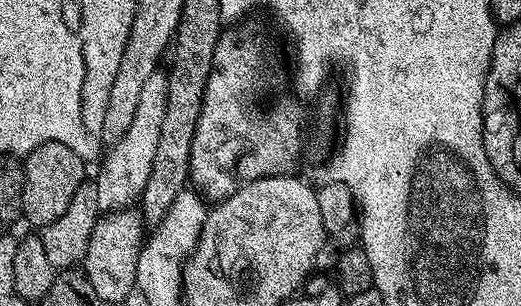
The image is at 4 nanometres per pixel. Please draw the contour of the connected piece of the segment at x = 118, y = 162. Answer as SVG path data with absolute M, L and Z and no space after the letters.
M159 69L144 84L132 125L122 139L105 152L107 155L102 163L102 172L96 176L99 212L124 211L133 208L141 200L142 191L152 174L152 161L155 160L156 145L159 144L160 129L163 128L164 105L168 105L168 79L167 72Z

